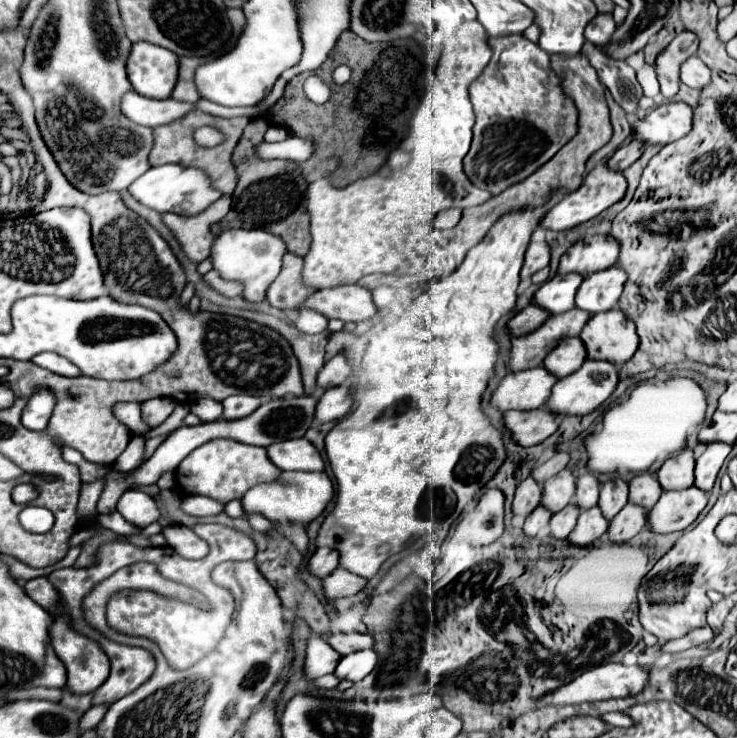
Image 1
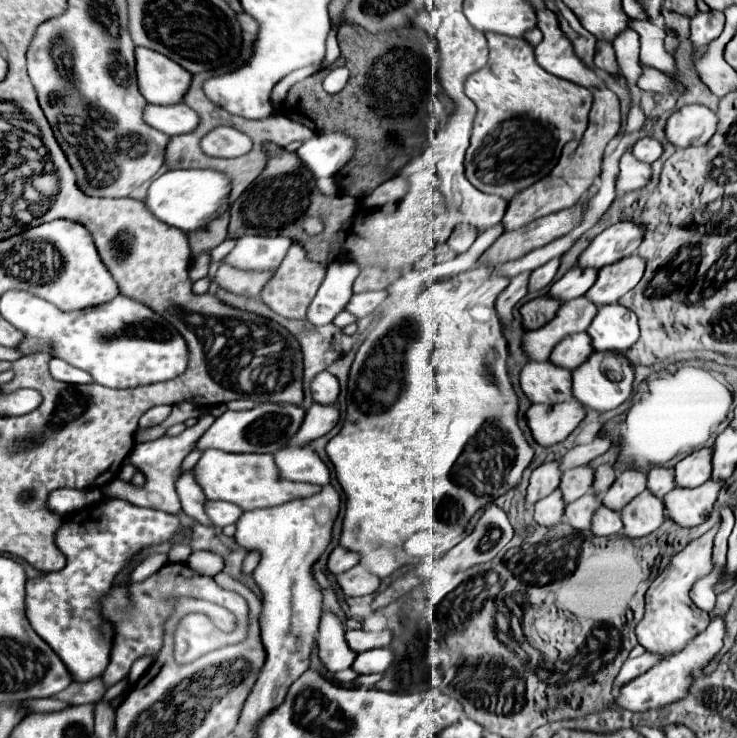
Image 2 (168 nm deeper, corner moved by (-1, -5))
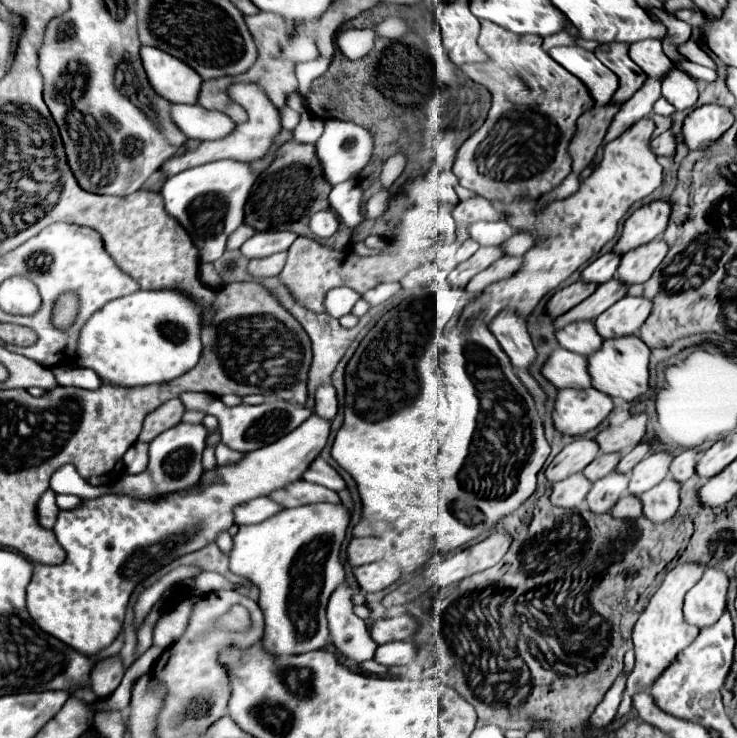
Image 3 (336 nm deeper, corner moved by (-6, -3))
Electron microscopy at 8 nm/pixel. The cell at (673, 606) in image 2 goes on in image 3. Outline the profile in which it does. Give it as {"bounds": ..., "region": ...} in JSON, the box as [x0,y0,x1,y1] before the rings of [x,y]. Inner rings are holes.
{"bounds":[615,562,703,720],"region":[[[699,562],[677,564],[673,570],[667,572],[663,584],[653,594],[653,598],[649,600],[647,608],[639,616],[639,620],[637,620],[637,624],[633,628],[633,644],[635,644],[635,660],[637,662],[635,662],[635,668],[633,668],[629,680],[627,680],[627,688],[623,692],[615,720],[629,713],[632,707],[633,694],[635,692],[649,692],[649,688],[655,682],[655,678],[699,634],[699,628],[691,628],[691,624],[687,624],[683,620],[683,596],[701,578],[701,574],[703,574],[703,564],[699,564]]]}

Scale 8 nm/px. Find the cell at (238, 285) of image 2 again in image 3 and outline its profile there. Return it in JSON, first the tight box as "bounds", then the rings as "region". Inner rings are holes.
{"bounds":[247,252,287,278],"region":[[[279,252],[267,258],[259,258],[259,260],[251,260],[247,270],[253,278],[269,278],[269,276],[279,276],[279,272],[283,270],[283,264],[287,260],[287,252]]]}

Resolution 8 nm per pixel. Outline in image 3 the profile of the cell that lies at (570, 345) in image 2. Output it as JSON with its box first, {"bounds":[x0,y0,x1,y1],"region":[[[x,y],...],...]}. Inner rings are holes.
{"bounds":[555,322,603,356],"region":[[[573,322],[563,330],[557,330],[555,338],[561,348],[567,348],[569,352],[575,352],[581,356],[591,356],[603,344],[601,336],[595,332],[593,322]]]}

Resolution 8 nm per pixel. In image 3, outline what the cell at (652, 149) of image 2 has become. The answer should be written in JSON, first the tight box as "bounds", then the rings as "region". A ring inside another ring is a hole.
{"bounds":[651,132,675,156],"region":[[[665,132],[651,140],[651,150],[657,156],[673,156],[675,154],[675,138],[671,132]]]}

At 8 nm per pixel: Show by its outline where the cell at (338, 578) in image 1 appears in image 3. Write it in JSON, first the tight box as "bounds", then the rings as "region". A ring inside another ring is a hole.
{"bounds":[353,560,401,592],"region":[[[379,560],[379,562],[371,562],[355,568],[353,574],[359,582],[361,592],[379,592],[391,586],[401,576],[401,570],[393,562]]]}

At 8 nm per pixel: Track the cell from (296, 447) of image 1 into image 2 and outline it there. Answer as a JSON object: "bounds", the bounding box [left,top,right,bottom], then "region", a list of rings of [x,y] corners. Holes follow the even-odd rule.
{"bounds":[276,446,330,486],"region":[[[310,446],[282,448],[276,454],[276,462],[282,478],[290,478],[292,482],[320,484],[320,486],[330,484],[330,470]]]}

